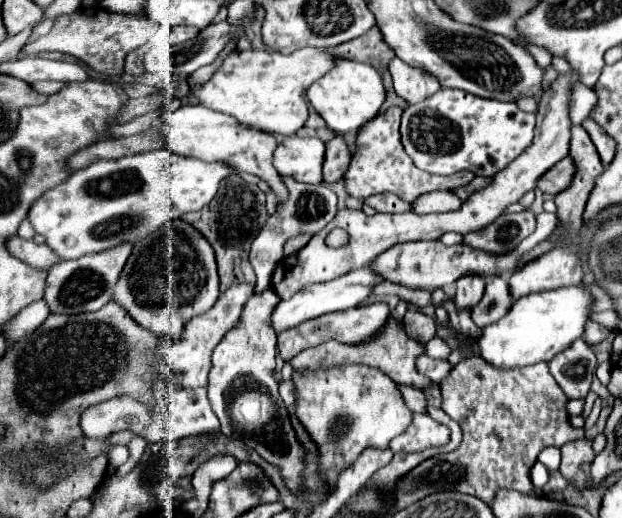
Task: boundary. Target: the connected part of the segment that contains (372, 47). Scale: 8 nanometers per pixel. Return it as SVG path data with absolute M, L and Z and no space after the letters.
M373 26L367 34L355 38L353 42L347 42L343 46L335 46L329 50L331 54L337 54L341 58L349 58L349 60L359 60L359 62L365 62L369 66L375 66L381 76L383 76L383 84L387 86L387 102L383 104L383 110L385 112L389 106L399 106L405 110L405 102L395 94L393 90L393 84L391 84L391 74L389 74L389 62L395 58L395 52L383 42L383 34L377 26Z

